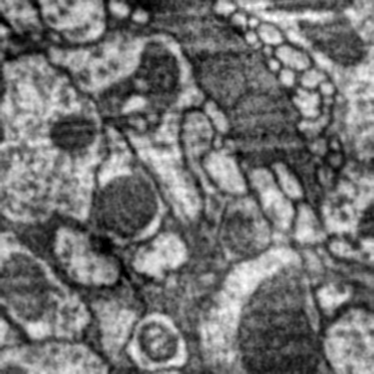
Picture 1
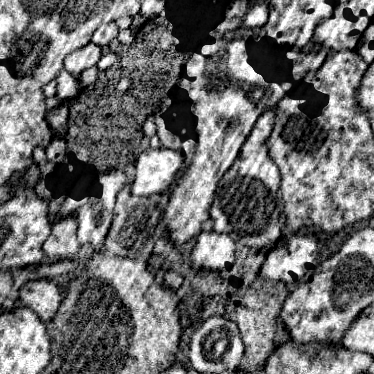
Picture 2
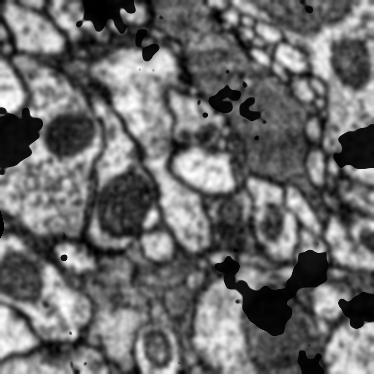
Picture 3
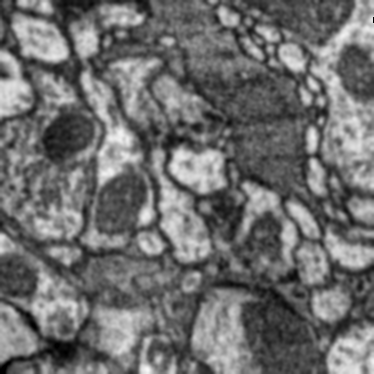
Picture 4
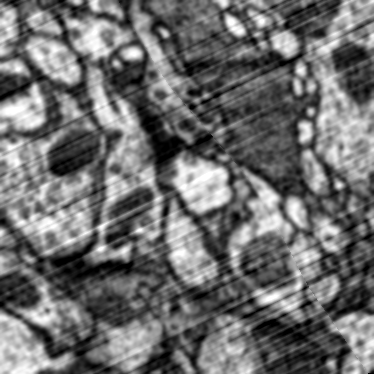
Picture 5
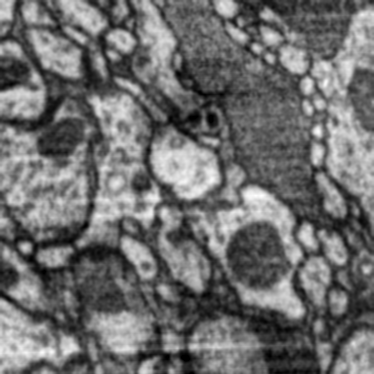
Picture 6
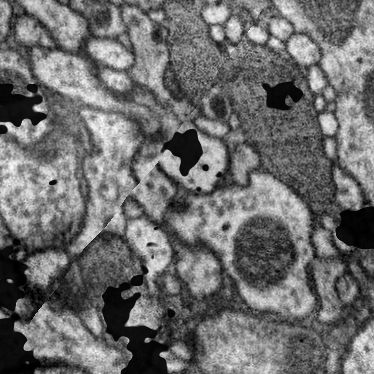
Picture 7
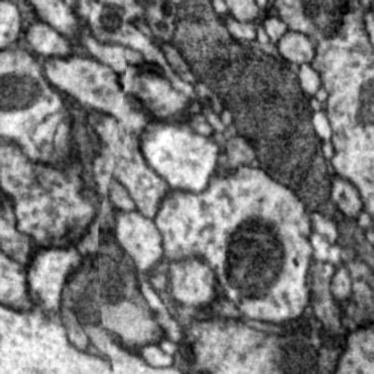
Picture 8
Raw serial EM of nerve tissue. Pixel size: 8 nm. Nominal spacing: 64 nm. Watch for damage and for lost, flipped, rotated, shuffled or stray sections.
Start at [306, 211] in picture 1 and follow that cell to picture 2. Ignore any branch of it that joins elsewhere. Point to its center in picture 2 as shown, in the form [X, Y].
[62, 244]

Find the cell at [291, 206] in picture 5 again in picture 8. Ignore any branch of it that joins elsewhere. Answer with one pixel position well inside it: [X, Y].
[324, 251]

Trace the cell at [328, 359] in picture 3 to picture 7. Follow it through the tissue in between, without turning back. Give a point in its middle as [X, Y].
[370, 372]

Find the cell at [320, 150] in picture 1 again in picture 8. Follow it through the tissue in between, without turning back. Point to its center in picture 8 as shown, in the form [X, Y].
[345, 196]

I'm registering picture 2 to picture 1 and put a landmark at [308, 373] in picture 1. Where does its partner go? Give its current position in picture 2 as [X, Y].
[65, 373]

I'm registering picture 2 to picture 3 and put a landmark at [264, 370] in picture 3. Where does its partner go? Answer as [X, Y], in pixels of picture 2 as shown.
[109, 370]

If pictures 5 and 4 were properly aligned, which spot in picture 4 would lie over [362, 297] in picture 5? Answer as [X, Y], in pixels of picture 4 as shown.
[370, 312]

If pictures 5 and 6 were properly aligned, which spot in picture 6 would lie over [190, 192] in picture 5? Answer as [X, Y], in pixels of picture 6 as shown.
[182, 177]

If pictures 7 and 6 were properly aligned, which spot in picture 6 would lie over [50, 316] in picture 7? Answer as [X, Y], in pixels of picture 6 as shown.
[41, 327]

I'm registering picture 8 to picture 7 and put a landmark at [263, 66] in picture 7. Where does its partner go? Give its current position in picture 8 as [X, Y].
[255, 64]

